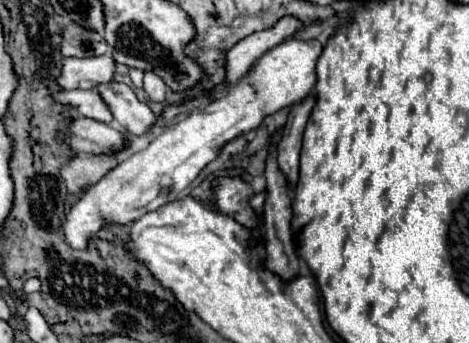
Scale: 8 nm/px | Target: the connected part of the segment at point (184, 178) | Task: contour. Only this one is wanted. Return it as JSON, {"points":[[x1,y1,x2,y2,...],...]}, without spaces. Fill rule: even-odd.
{"points":[[287,39,275,49,267,51,251,71,229,89,225,97,209,103,197,113,185,115,177,127,155,137,147,149,133,153,111,169,97,185,89,189,69,211,65,221,65,239,73,249,85,249,89,237,105,223,131,223,145,213,159,209,165,201,175,201,201,169,217,157,217,149,233,137,247,133,263,121,265,115,275,113,295,101,305,99,315,87,315,61,321,55,317,41]]}

